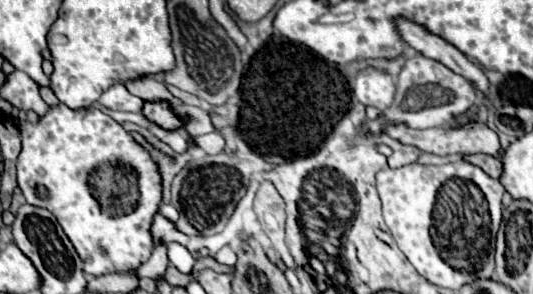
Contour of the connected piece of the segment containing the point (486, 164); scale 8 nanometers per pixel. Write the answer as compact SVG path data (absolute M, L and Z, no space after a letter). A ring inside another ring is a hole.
M471 154L471 156L463 156L463 160L479 166L483 172L487 172L491 178L499 178L501 174L501 162L495 156L487 156L487 154Z

